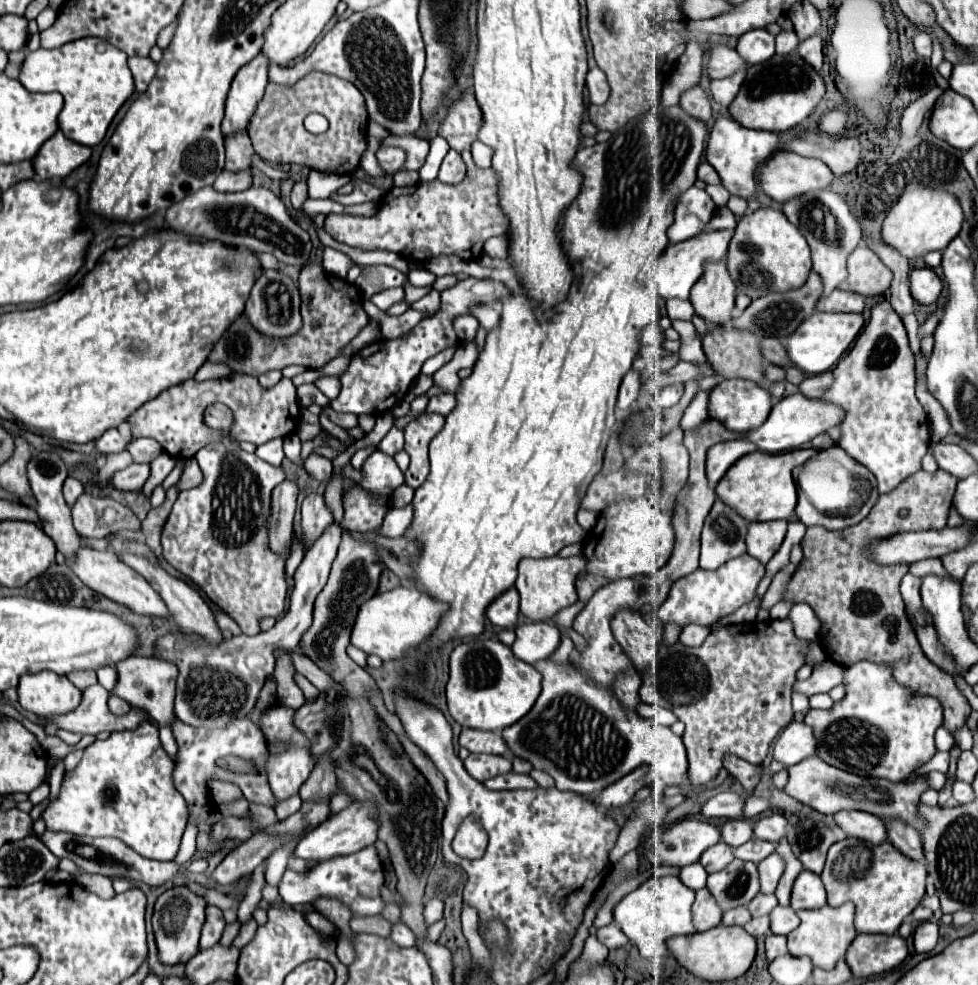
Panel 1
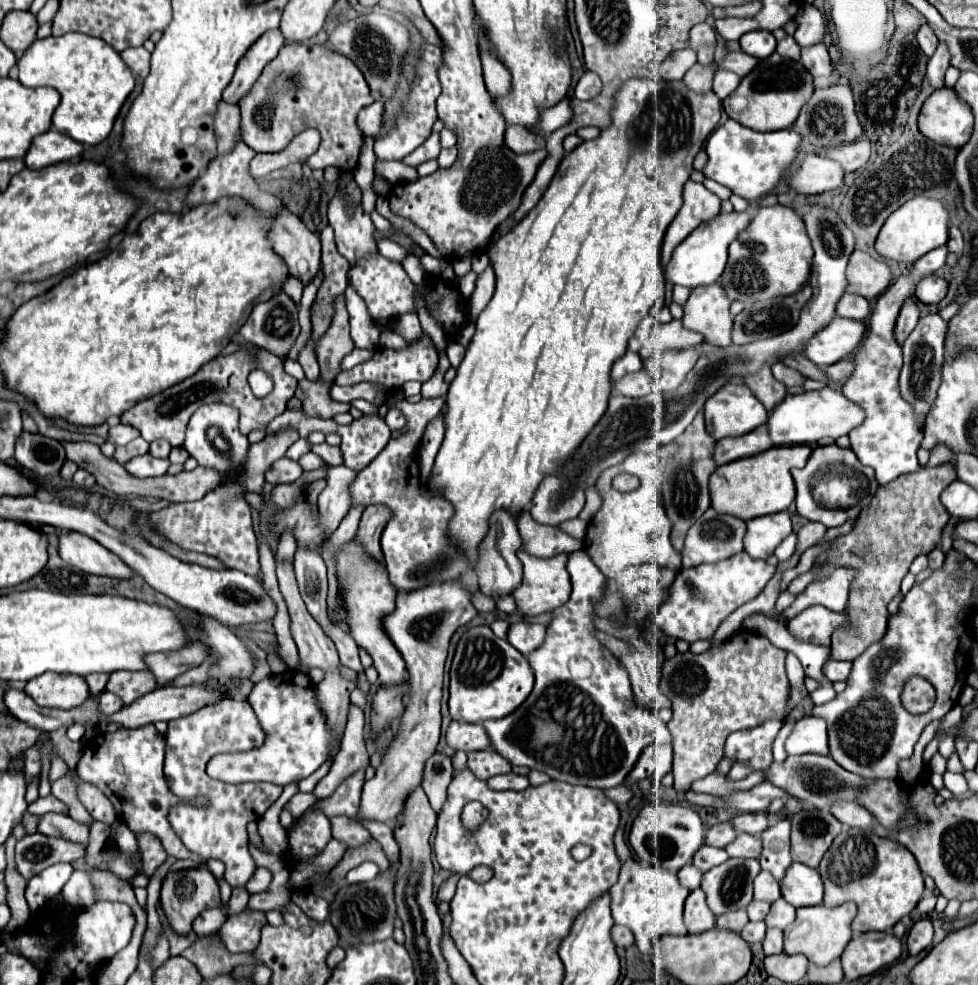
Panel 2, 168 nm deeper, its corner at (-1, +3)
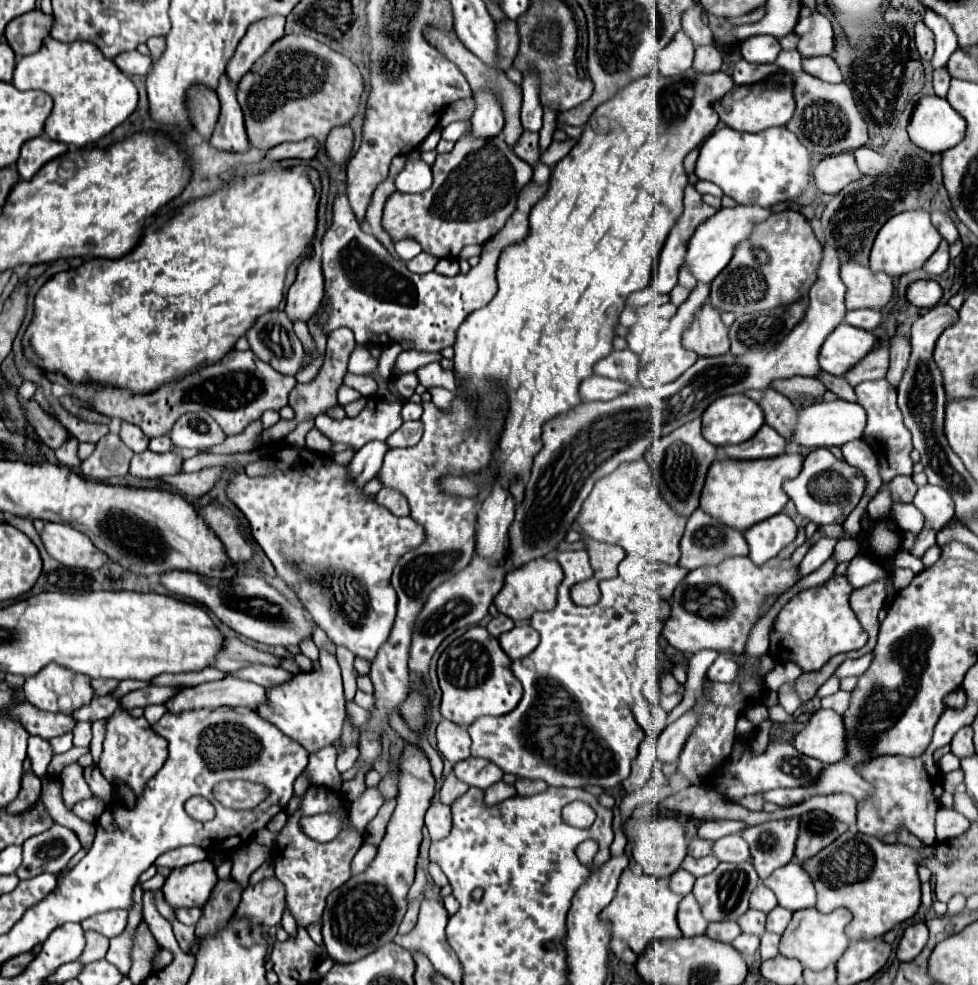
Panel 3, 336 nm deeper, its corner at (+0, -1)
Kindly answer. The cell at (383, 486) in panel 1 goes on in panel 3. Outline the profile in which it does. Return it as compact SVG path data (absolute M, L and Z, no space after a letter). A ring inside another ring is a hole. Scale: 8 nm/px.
M372 396L368 398L366 408L356 416L356 418L344 418L344 420L332 420L330 416L322 414L316 418L314 426L334 444L346 444L348 450L358 452L364 444L372 442L372 440L386 440L392 432L396 432L402 426L402 418L400 418L400 410L402 410L402 402L386 402L384 398Z

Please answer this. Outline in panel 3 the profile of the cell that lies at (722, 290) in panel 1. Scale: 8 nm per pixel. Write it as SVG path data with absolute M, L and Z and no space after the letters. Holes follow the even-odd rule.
M710 302L700 306L684 332L682 342L698 356L718 356L728 352L728 326L722 322L718 308L714 308Z

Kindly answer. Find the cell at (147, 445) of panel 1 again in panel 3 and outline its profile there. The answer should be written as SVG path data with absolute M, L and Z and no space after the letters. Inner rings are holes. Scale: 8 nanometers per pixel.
M108 432L96 444L94 454L82 462L80 470L82 470L82 476L90 476L89 478L100 481L114 476L125 476L128 474L128 464L132 456L134 452L128 446L124 446L118 434Z

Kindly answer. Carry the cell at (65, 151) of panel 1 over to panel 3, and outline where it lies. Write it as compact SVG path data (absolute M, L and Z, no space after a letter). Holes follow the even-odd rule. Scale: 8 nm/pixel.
M32 138L22 146L20 158L16 162L18 172L24 180L30 180L46 162L62 156L68 152L68 146L64 142L54 142L50 138Z

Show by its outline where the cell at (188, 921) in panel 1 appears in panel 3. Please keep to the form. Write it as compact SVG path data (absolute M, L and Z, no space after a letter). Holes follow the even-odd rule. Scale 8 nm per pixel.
M210 860L196 862L194 866L172 870L162 886L162 894L174 910L204 908L216 882L218 878L216 878L214 864Z

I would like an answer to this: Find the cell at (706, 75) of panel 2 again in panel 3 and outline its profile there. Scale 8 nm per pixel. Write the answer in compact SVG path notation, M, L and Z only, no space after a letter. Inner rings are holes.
M698 46L694 56L694 72L698 74L712 74L718 72L722 66L722 56L716 46Z

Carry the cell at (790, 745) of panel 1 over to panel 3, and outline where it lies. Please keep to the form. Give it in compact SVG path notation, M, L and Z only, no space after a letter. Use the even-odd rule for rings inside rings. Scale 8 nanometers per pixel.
M816 710L806 726L792 738L800 754L816 758L826 764L844 760L844 726L842 716L834 710Z

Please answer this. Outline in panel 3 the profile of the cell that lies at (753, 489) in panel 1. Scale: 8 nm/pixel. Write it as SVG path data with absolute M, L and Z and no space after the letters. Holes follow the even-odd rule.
M780 454L764 460L716 460L708 470L700 508L728 526L748 530L756 522L782 512L788 502L782 482L786 478L794 478L802 470L802 462L804 458L800 454Z

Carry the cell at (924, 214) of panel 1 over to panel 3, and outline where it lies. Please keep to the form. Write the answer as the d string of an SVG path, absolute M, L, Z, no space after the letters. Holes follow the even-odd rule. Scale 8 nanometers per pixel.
M910 210L898 216L892 216L878 232L872 254L870 254L870 268L874 272L886 272L890 276L902 276L906 272L918 270L938 248L942 242L940 232L930 222L930 214L924 210Z

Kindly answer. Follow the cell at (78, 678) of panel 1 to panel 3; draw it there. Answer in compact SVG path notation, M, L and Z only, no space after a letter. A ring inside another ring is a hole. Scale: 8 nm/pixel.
M114 679L108 680L92 680L92 688L96 692L96 696L106 696L112 694L112 690L118 686L118 681Z

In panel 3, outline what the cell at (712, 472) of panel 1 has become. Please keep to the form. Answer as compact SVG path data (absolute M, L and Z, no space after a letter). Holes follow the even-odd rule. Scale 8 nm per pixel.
M764 424L750 440L736 446L726 446L724 454L726 458L736 458L736 460L758 460L758 458L780 456L784 452L784 446L786 438L780 436L768 424Z

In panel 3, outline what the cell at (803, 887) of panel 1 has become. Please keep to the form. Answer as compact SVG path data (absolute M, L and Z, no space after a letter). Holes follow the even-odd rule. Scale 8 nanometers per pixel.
M790 862L782 866L782 870L774 870L774 874L764 880L764 884L776 894L778 904L792 912L816 906L812 878L798 862Z

